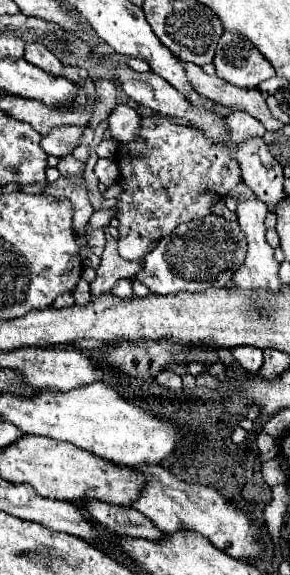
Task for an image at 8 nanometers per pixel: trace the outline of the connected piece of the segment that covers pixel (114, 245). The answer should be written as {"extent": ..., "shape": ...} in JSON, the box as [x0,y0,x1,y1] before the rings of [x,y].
{"extent":[90,236,142,296],"shape":[[[106,236],[106,248],[104,248],[104,254],[102,254],[102,262],[96,270],[98,276],[90,284],[90,292],[94,296],[110,292],[112,286],[116,284],[116,280],[134,278],[138,274],[138,270],[142,270],[142,260],[138,260],[138,262],[124,260],[118,254],[118,240],[112,238],[112,236]]]}

